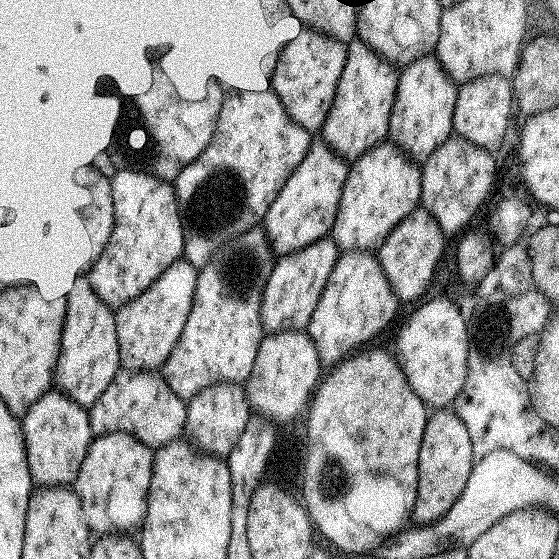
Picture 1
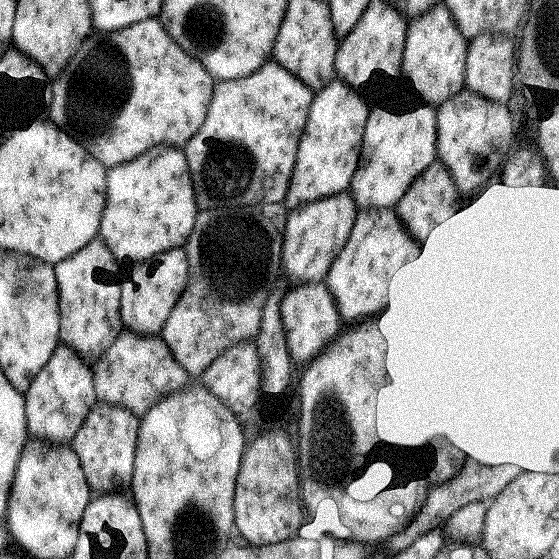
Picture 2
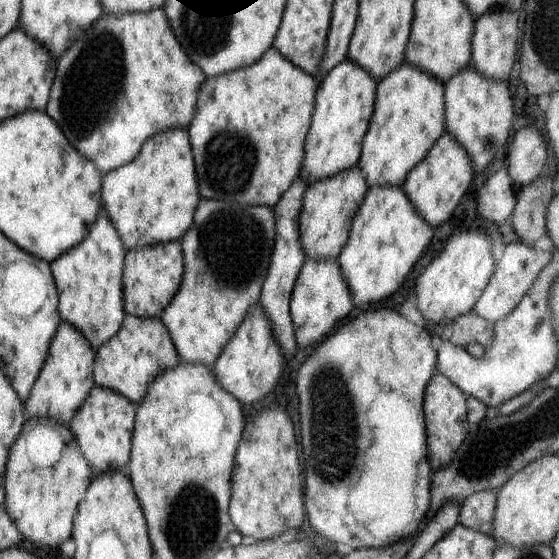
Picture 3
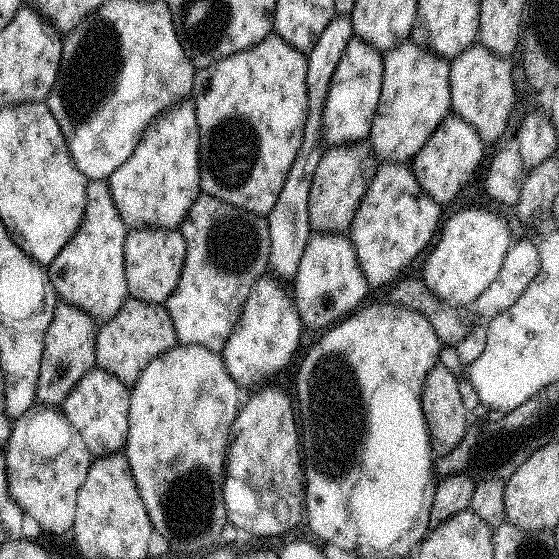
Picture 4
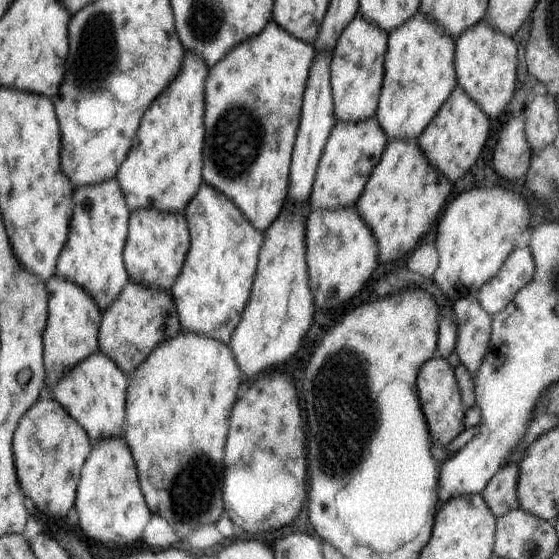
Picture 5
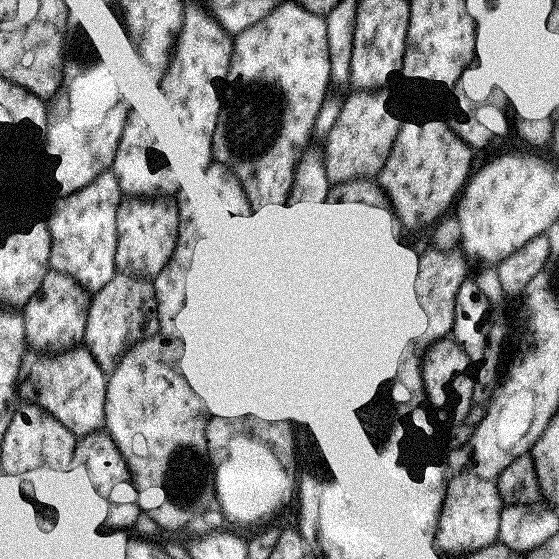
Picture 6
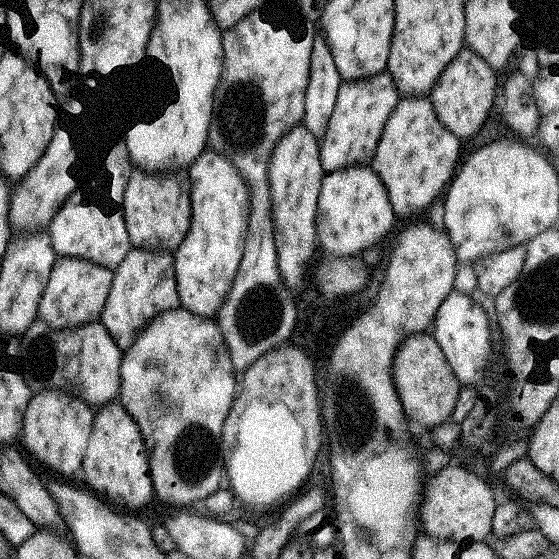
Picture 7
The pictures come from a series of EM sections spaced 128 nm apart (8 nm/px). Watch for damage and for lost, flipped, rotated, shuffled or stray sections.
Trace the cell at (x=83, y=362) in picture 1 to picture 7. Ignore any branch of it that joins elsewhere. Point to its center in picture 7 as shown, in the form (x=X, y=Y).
(x=90, y=226)

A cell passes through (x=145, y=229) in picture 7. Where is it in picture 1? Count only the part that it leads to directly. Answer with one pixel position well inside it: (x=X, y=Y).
(x=147, y=330)

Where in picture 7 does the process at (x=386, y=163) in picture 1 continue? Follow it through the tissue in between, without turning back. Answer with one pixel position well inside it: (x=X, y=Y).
(x=429, y=17)

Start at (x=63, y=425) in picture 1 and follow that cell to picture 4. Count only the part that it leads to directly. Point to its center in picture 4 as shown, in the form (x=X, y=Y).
(x=70, y=342)

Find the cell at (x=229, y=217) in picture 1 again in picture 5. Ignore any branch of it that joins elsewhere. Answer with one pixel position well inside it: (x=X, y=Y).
(x=252, y=98)

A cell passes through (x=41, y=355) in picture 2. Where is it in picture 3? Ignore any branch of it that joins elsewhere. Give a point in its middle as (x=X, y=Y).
(x=22, y=344)

